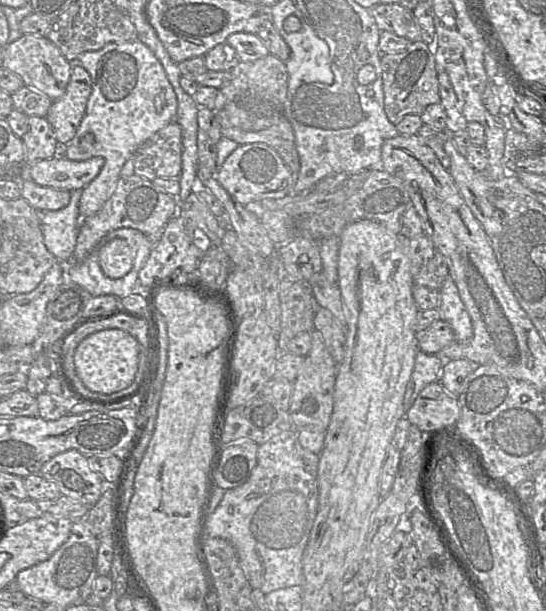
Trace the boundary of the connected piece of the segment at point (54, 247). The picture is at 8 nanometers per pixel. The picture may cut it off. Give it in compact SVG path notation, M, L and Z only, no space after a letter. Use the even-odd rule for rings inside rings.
M74 190L70 203L56 211L41 212L41 230L47 249L65 266L71 266L67 262L72 259L75 250L78 233L81 227L81 216L79 214L80 190Z

